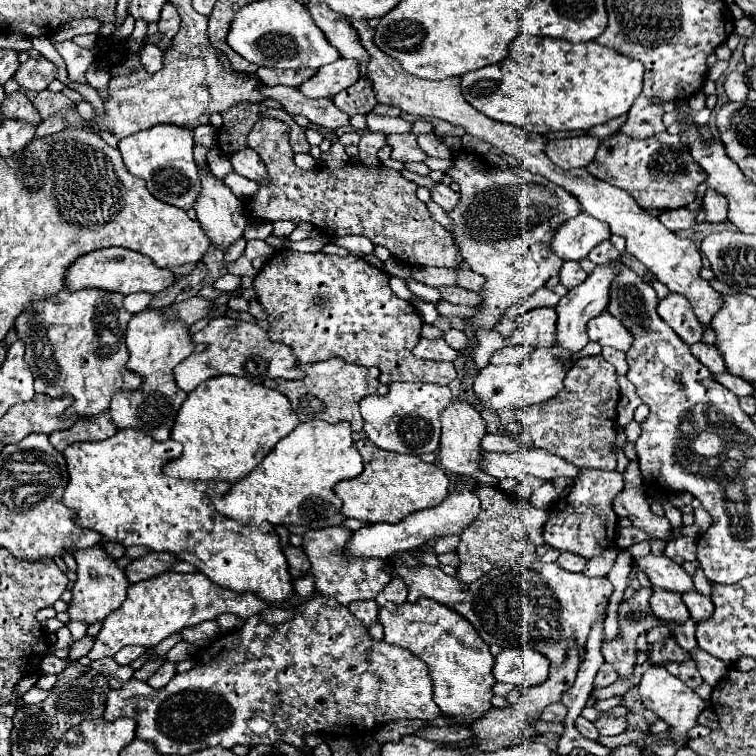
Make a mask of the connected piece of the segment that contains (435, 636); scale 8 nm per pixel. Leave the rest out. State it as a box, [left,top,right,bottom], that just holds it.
[379,598,493,726]

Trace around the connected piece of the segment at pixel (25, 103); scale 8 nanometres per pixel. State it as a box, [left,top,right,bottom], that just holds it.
[1,90,41,126]

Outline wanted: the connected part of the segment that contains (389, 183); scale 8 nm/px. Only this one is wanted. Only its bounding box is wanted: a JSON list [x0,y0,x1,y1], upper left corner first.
[245,118,463,268]

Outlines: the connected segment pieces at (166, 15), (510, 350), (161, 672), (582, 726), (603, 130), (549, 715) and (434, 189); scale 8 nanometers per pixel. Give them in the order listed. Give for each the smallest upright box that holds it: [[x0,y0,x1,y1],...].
[[157,2,181,52],[491,346,531,364],[147,660,177,688],[575,716,599,740],[588,114,627,139],[541,702,567,722],[429,182,459,210]]

